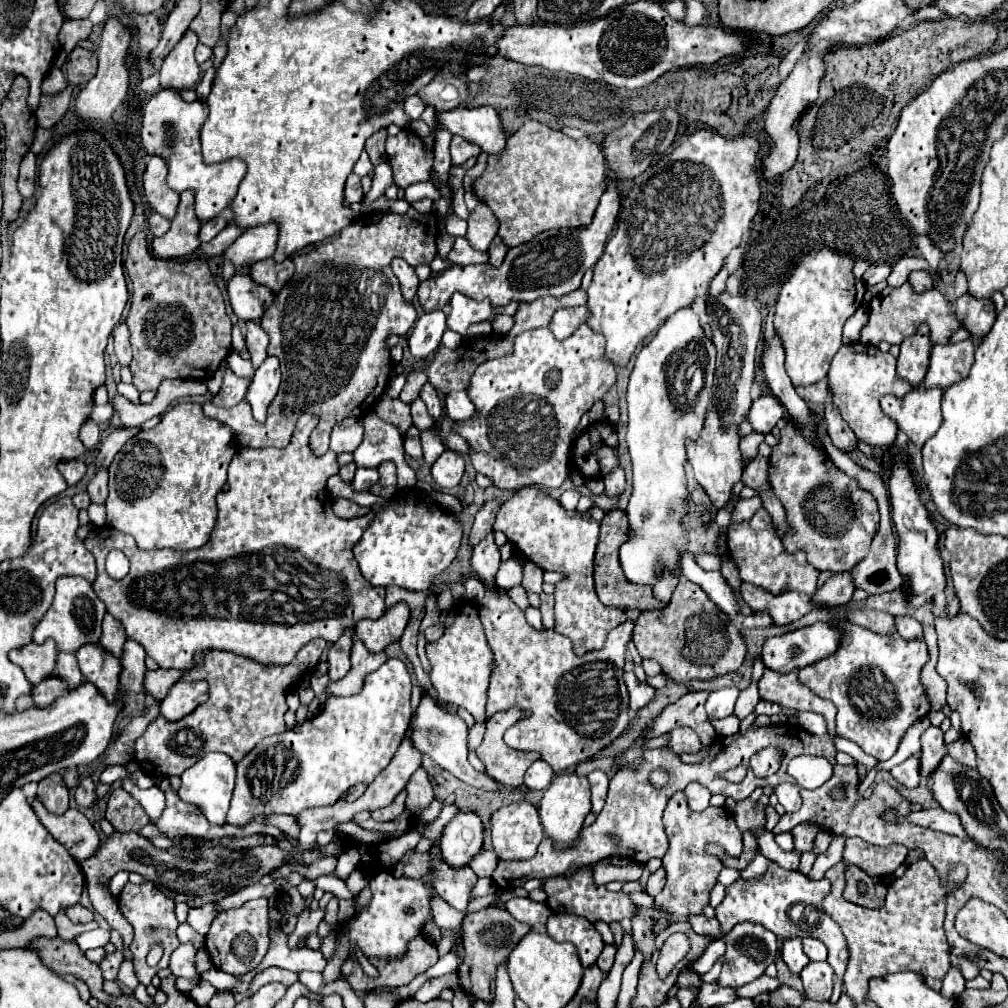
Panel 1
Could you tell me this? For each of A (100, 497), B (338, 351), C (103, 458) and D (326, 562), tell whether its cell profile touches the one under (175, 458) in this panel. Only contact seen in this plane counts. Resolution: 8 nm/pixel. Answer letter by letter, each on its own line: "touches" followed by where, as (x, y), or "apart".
A: touches (108, 486)
B: touches (221, 423)
C: touches (121, 448)
D: touches (168, 547)

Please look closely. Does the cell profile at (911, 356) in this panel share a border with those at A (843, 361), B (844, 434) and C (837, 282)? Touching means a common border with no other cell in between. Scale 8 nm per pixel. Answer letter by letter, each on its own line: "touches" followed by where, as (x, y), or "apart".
A: touches (900, 377)
B: apart
C: apart

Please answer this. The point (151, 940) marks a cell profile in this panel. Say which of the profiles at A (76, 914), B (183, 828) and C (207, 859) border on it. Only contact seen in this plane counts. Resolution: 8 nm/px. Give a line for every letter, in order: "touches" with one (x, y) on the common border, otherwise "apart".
A: apart
B: apart
C: touches (127, 921)

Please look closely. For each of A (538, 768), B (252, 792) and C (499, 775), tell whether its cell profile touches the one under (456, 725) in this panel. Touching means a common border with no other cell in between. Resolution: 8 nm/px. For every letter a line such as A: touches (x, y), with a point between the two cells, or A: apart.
A: apart
B: touches (410, 723)
C: touches (493, 779)

